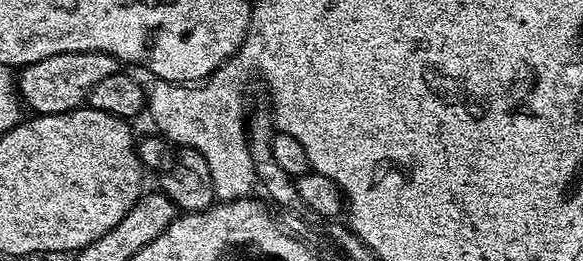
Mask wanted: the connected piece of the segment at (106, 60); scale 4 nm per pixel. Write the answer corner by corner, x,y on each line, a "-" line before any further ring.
73,52
71,54
53,54
53,58
41,58
41,62
33,62
22,69
17,76
17,87
19,99
24,105
27,104
32,109
32,113
48,116
49,114
61,114
71,112
74,108
82,108
87,104
87,96
104,78
109,78
109,74
120,71
120,61
114,56
104,52

